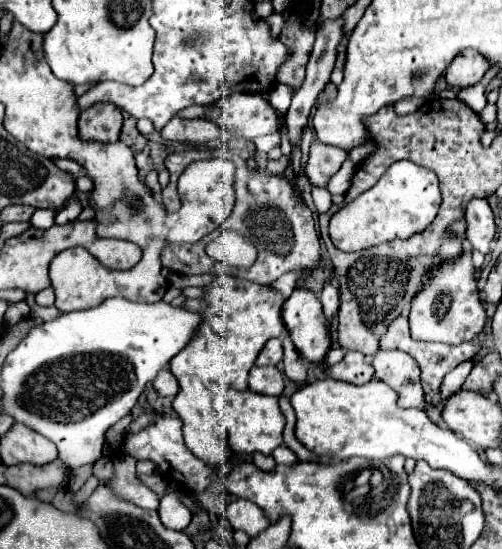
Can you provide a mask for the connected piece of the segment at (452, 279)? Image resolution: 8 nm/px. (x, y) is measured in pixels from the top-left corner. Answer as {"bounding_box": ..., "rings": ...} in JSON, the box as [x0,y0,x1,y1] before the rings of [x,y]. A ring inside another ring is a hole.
{"bounding_box":[409,250,485,344],"rings":[[[465,250],[455,262],[447,262],[431,274],[425,288],[417,292],[409,310],[409,328],[413,340],[441,342],[441,344],[463,344],[473,340],[485,326],[485,306],[479,300],[475,286],[475,266],[471,252]]]}

